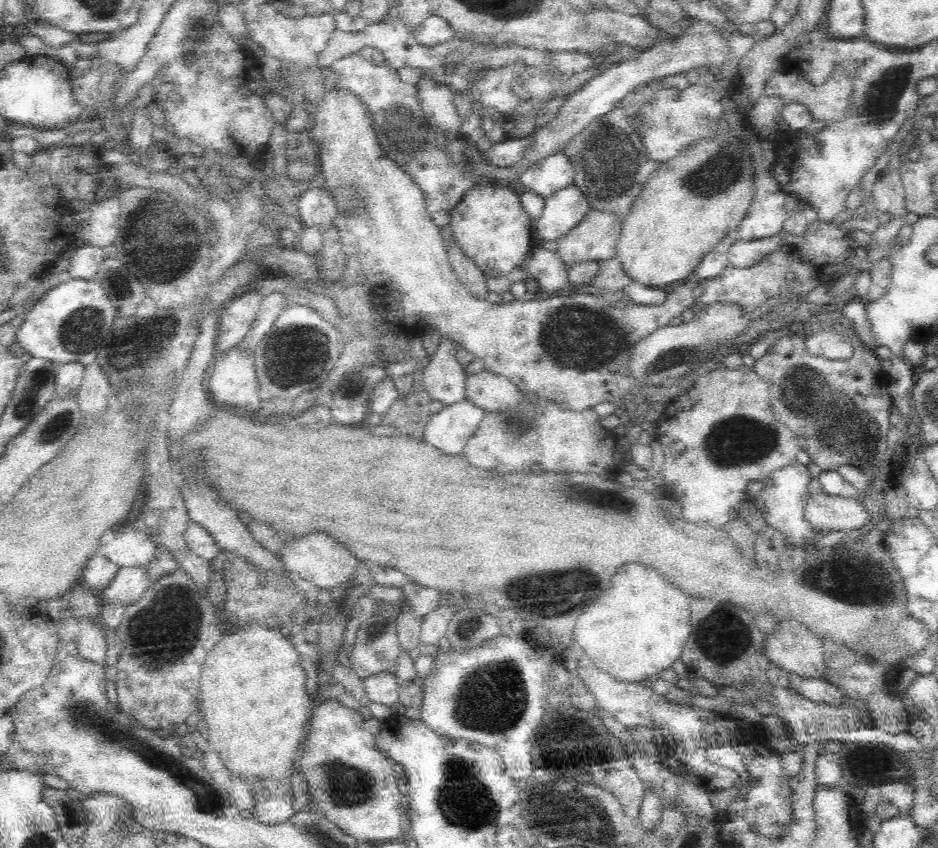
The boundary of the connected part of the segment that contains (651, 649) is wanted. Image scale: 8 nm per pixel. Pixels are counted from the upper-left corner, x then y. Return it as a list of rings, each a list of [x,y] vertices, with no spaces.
[[[626,564],[610,580],[608,592],[600,592],[600,600],[596,600],[596,606],[584,608],[582,616],[574,626],[573,637],[584,654],[589,655],[590,660],[600,670],[619,682],[647,682],[658,678],[660,672],[670,668],[681,658],[684,645],[690,636],[688,600],[690,596],[666,582],[660,572],[640,564]]]

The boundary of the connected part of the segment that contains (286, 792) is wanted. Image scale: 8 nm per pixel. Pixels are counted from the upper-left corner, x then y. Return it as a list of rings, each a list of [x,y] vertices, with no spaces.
[[[259,779],[252,789],[255,794],[254,817],[264,824],[282,824],[292,818],[298,809],[290,782]]]

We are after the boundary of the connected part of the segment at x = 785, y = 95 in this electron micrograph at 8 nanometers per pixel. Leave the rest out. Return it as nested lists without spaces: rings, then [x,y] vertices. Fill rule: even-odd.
[[[842,67],[836,68],[829,74],[825,82],[818,86],[806,81],[802,75],[777,71],[766,82],[764,94],[780,97],[784,103],[799,102],[810,111],[810,115],[814,117],[814,120],[830,124],[840,120],[846,114],[846,108],[850,104],[852,88],[853,86],[847,76],[847,71]]]

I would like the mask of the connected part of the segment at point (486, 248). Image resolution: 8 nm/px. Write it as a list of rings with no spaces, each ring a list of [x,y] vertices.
[[[496,179],[490,181],[477,182],[466,194],[462,200],[453,208],[451,212],[451,222],[454,242],[468,259],[478,265],[487,279],[508,275],[516,266],[522,266],[528,260],[528,256],[533,252],[532,240],[535,236],[534,227],[530,221],[530,216],[524,211],[520,197],[512,188],[507,187],[503,182],[496,186]]]

